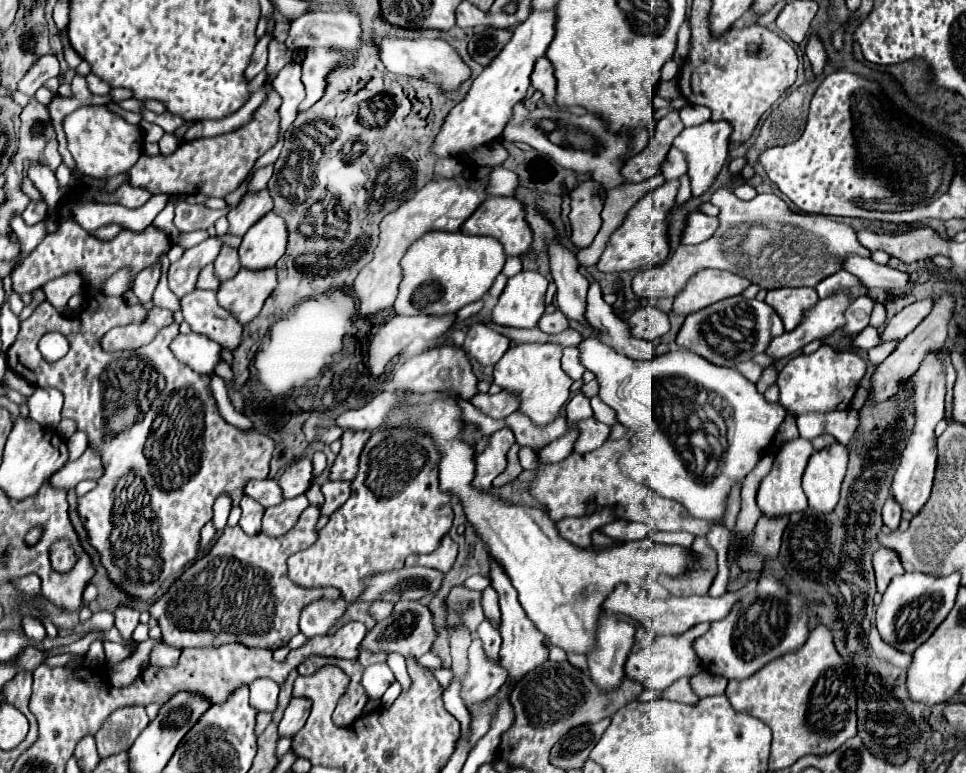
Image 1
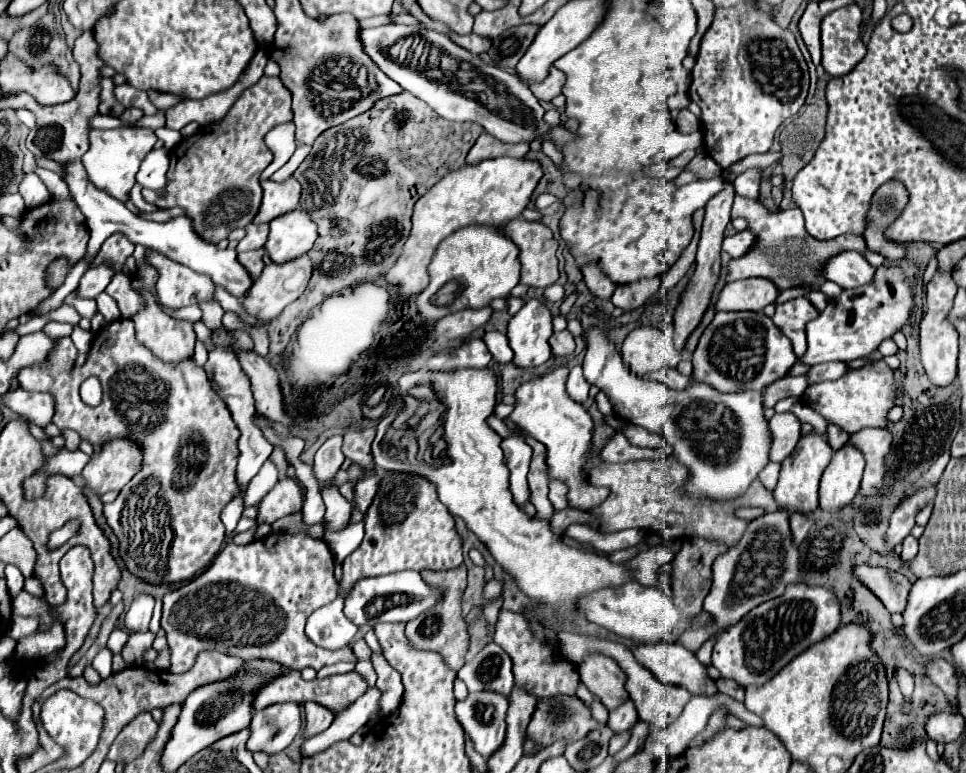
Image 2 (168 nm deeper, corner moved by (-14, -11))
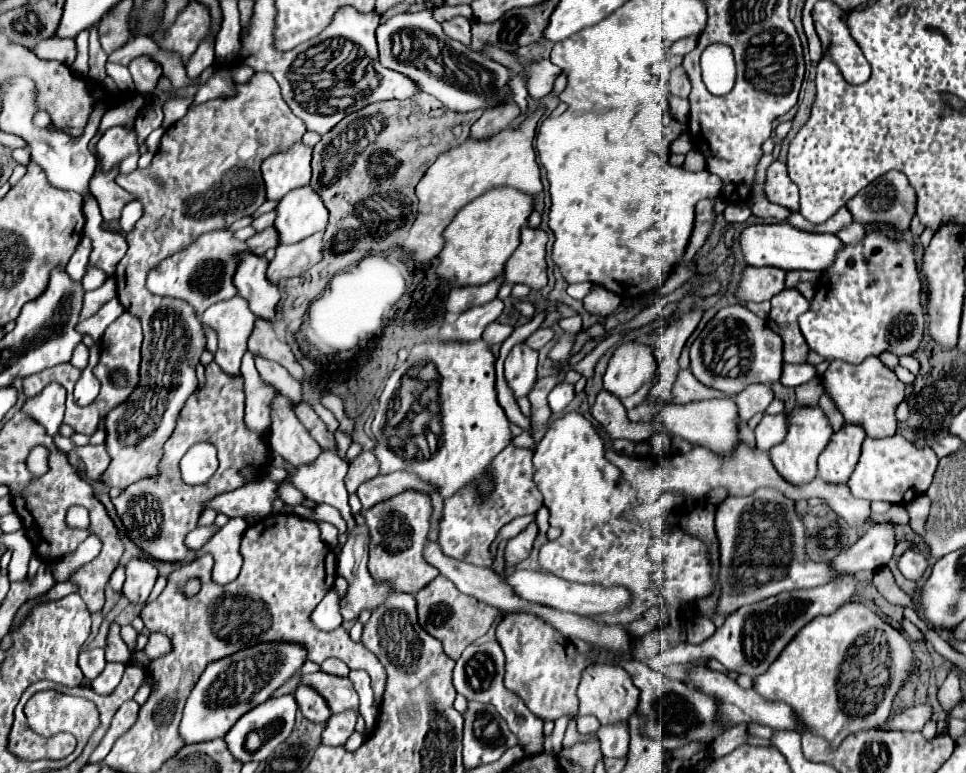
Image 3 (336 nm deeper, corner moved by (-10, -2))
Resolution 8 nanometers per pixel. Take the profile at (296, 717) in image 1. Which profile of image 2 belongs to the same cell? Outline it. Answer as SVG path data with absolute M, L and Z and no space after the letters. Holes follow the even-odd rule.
M307 702L303 706L305 706L305 718L307 718L307 724L305 724L307 738L311 738L331 726L335 716L331 712L327 712L327 708L319 708L319 704L315 704L315 702Z

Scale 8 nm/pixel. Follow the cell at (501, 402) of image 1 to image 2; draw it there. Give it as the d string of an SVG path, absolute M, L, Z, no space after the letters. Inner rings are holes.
M517 432L517 436L503 440L503 452L505 462L511 472L511 492L513 500L519 506L525 506L529 502L529 484L527 484L527 472L529 472L529 460L531 460L531 448L525 444L523 436Z

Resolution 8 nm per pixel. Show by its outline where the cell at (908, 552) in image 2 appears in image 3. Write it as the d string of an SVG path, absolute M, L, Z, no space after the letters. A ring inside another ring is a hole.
M907 549L907 551L899 557L897 567L899 567L899 571L901 571L907 579L917 581L917 579L923 575L925 567L927 567L927 559L925 559L925 555L915 555L913 549Z

